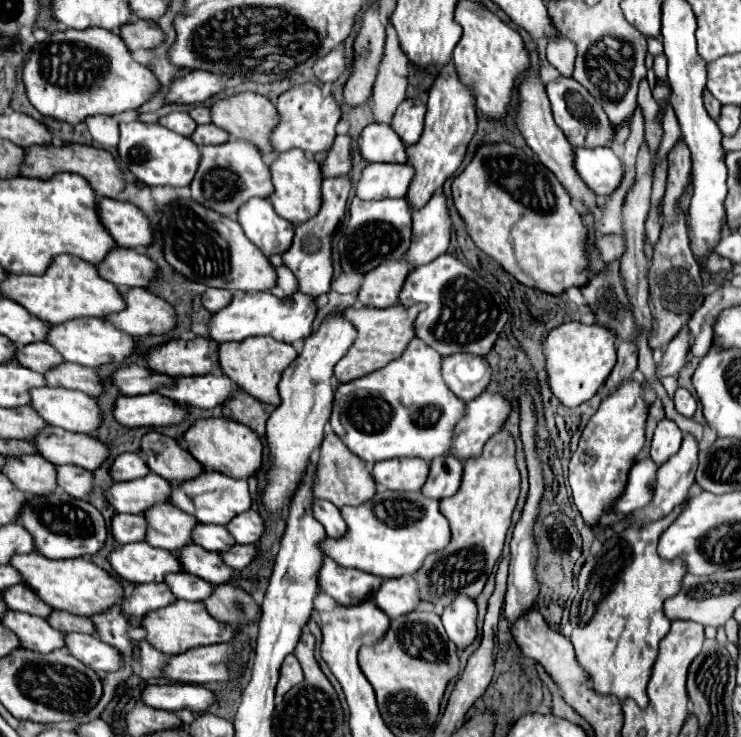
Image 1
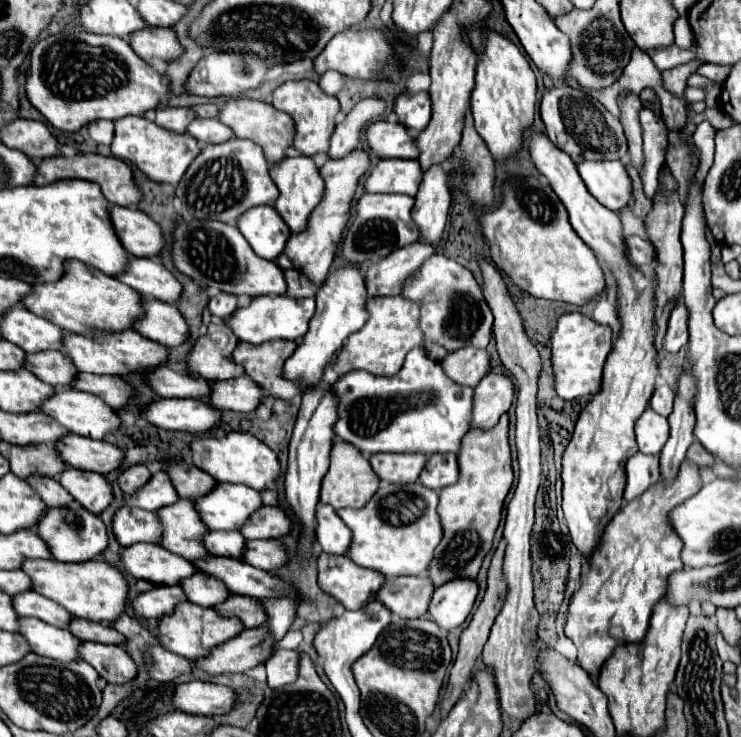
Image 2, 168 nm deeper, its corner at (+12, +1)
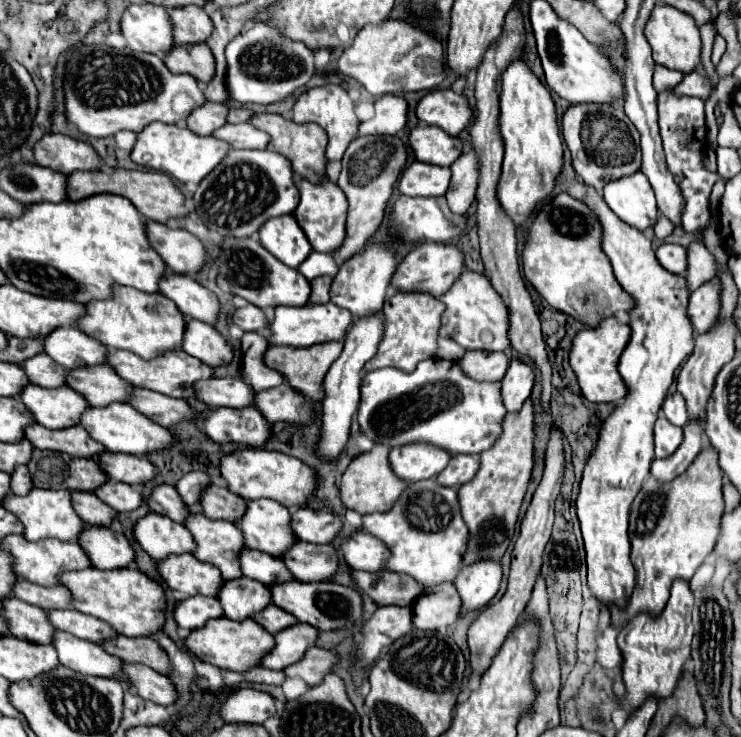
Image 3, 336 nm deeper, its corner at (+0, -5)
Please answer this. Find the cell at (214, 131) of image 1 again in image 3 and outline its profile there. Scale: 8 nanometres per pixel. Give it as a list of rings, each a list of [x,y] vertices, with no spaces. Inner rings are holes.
[[[224,124],[214,132],[220,140],[226,140],[232,148],[252,148],[266,150],[270,144],[270,136],[252,124]]]

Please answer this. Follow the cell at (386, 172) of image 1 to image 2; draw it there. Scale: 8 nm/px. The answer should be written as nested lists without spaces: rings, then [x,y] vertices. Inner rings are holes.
[[[380,160],[364,180],[366,192],[398,192],[414,196],[420,186],[420,164],[418,160]]]

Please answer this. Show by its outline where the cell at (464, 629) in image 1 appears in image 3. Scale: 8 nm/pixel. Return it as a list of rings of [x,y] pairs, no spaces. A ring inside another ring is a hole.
[[[478,560],[474,564],[462,566],[454,586],[460,592],[464,610],[474,610],[486,606],[500,588],[502,568],[496,560]]]

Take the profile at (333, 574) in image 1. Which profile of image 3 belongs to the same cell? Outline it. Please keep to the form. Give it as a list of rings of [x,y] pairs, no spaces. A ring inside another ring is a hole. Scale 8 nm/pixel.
[[[352,570],[352,578],[358,584],[358,590],[368,594],[376,604],[380,606],[410,606],[418,596],[426,592],[424,586],[420,586],[412,576],[380,570],[380,572],[362,572]]]

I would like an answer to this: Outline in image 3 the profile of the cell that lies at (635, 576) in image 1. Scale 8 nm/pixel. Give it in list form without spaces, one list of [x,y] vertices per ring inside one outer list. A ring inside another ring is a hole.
[[[708,446],[702,450],[696,460],[688,466],[688,470],[672,482],[658,482],[654,478],[646,478],[640,492],[636,494],[632,508],[630,508],[630,544],[632,544],[632,564],[636,568],[636,588],[632,598],[624,610],[610,608],[612,624],[622,626],[630,620],[630,616],[638,612],[648,612],[652,616],[660,614],[666,606],[670,596],[670,584],[676,578],[690,580],[704,558],[714,550],[718,534],[720,534],[720,518],[724,514],[724,500],[722,500],[722,470],[718,466],[718,452]]]

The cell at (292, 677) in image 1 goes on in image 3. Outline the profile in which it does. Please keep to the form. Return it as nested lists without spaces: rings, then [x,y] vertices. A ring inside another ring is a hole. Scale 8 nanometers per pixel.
[[[314,646],[306,652],[306,656],[298,662],[298,664],[292,664],[288,666],[284,672],[286,676],[300,676],[304,682],[308,682],[310,686],[316,686],[324,680],[326,674],[332,672],[332,668],[340,662],[340,658],[328,650],[328,648],[322,648],[322,646]]]

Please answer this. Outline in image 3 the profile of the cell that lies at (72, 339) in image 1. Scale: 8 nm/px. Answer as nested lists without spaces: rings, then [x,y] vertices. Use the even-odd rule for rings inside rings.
[[[176,348],[170,352],[164,352],[162,356],[154,358],[154,360],[142,360],[140,356],[126,352],[126,350],[114,350],[110,352],[110,366],[132,386],[136,388],[148,388],[172,398],[196,398],[196,390],[194,390],[194,382],[196,380],[208,380],[214,374],[214,368],[206,366],[204,362],[184,354],[184,350]]]

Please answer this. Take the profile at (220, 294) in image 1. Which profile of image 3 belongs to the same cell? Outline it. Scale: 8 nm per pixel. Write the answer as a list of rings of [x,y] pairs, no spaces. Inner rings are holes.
[[[248,304],[244,308],[238,308],[234,312],[234,324],[238,324],[244,332],[262,332],[268,328],[268,318],[264,314],[264,310]]]

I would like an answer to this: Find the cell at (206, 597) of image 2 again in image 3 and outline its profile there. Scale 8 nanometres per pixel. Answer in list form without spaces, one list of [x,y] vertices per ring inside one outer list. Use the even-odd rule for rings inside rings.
[[[240,578],[222,586],[218,600],[230,620],[246,620],[262,612],[272,602],[272,592],[258,580]]]

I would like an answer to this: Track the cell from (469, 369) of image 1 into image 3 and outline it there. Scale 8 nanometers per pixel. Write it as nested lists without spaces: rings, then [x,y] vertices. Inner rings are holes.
[[[468,350],[460,360],[462,370],[474,380],[496,382],[502,380],[508,370],[508,358],[504,352],[476,352]]]

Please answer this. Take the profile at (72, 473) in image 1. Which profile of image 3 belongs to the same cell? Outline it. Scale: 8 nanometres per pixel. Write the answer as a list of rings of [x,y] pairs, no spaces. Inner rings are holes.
[[[108,480],[106,484],[102,484],[94,494],[100,500],[104,500],[108,506],[112,506],[116,512],[136,510],[144,502],[142,492],[138,488],[124,482],[114,482],[114,480]]]

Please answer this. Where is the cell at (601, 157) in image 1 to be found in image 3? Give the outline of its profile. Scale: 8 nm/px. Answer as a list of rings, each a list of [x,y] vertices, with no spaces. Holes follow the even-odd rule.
[[[642,172],[636,176],[624,176],[624,180],[614,180],[604,186],[602,192],[608,208],[626,224],[646,232],[654,228],[658,220],[658,206],[654,190]]]

